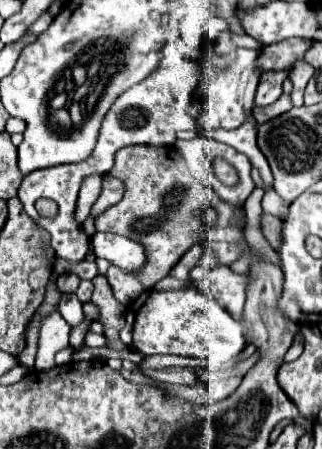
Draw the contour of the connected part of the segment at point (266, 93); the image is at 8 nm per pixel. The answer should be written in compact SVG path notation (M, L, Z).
M269 70L269 74L261 74L257 94L255 94L255 106L267 106L273 100L281 96L281 86L287 78L287 70Z

